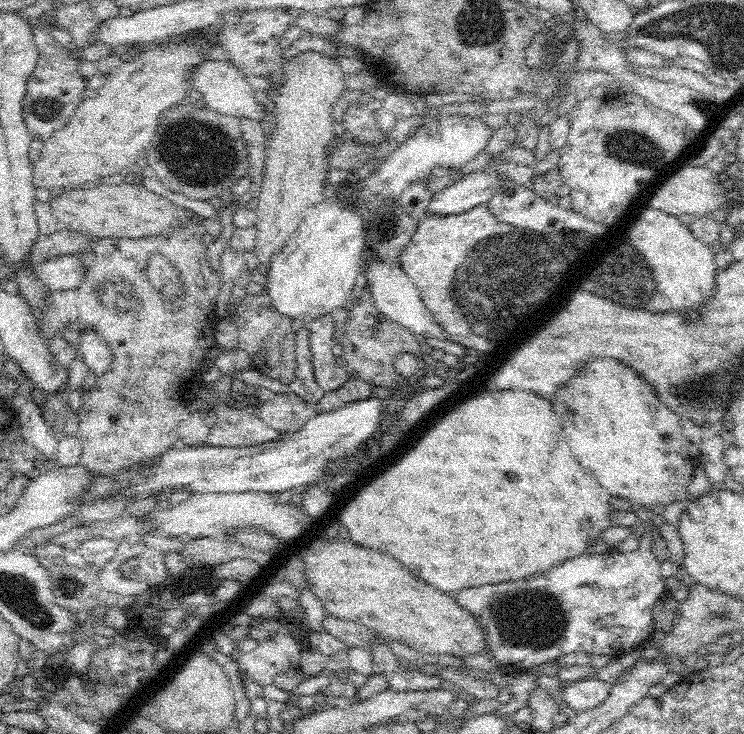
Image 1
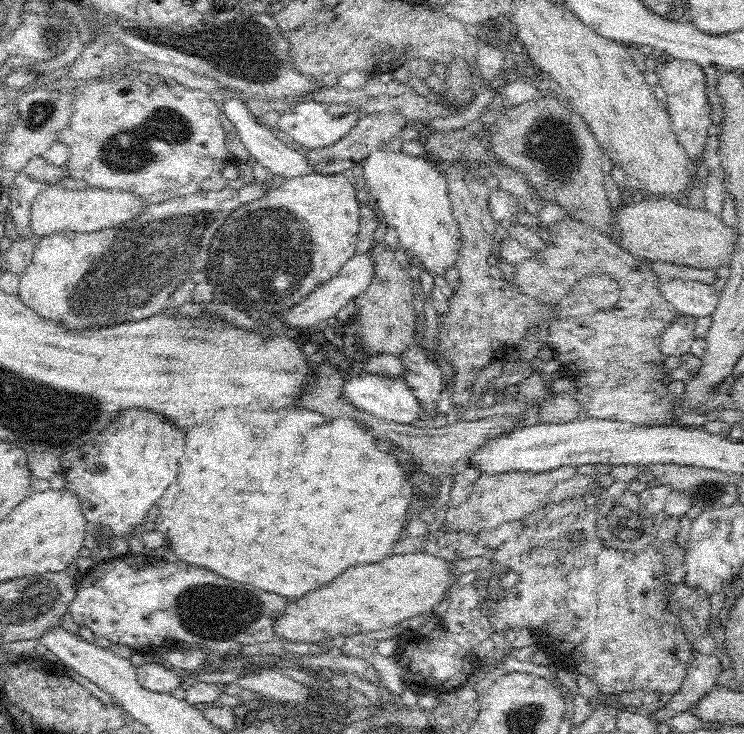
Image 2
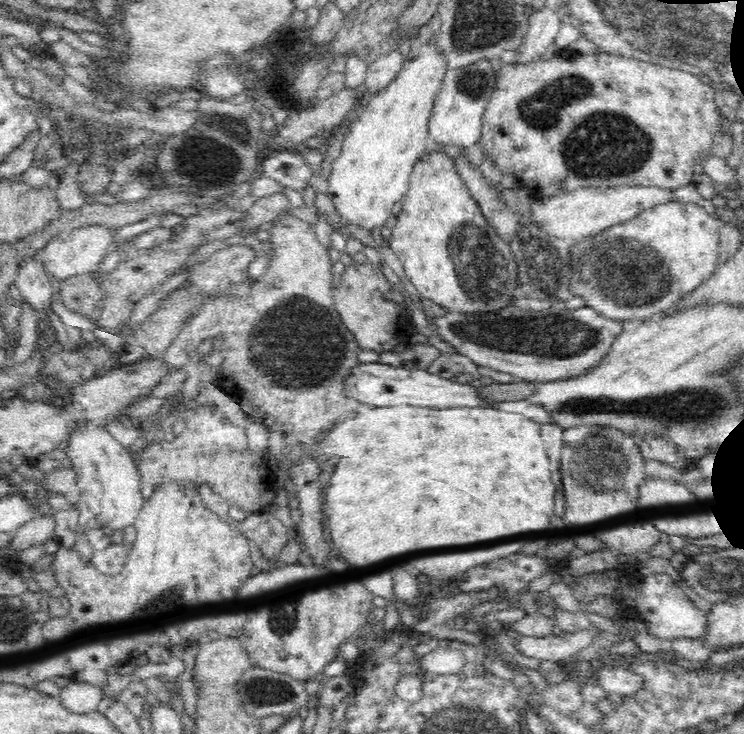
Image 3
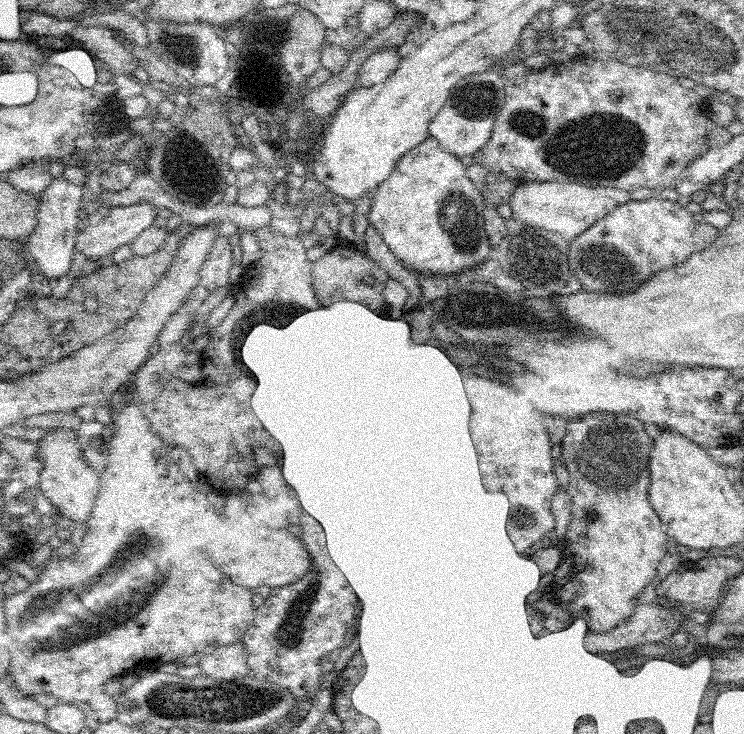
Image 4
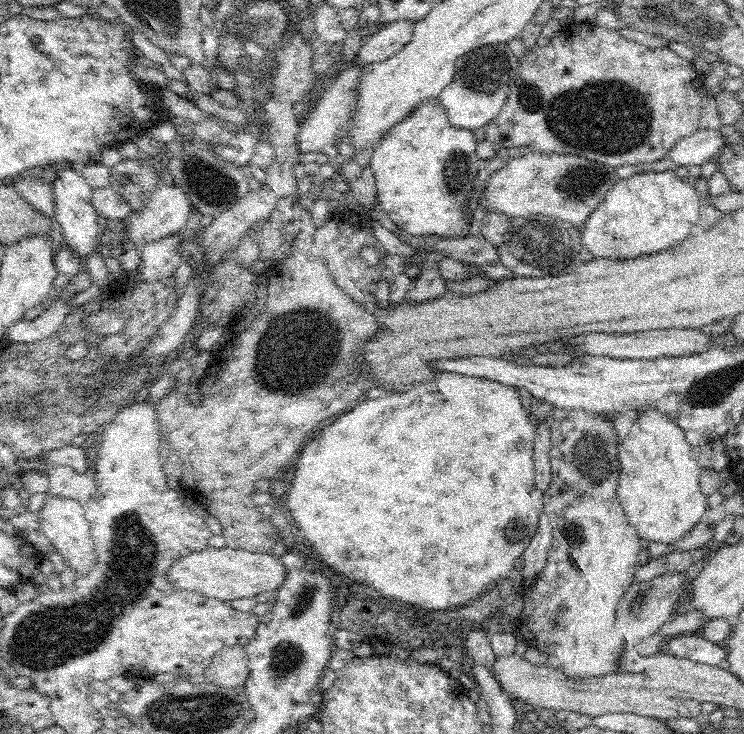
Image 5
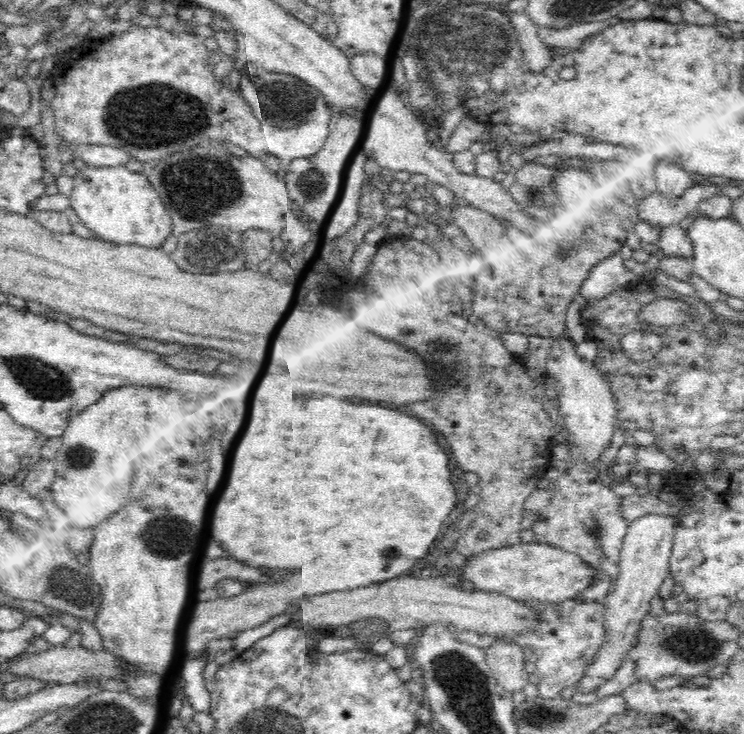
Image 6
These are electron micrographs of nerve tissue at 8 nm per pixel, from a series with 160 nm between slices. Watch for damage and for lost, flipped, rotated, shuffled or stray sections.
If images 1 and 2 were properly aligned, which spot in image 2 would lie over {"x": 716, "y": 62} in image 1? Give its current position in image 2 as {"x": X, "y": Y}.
{"x": 57, "y": 53}

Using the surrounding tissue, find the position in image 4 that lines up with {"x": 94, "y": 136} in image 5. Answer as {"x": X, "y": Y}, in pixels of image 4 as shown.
{"x": 91, "y": 136}

